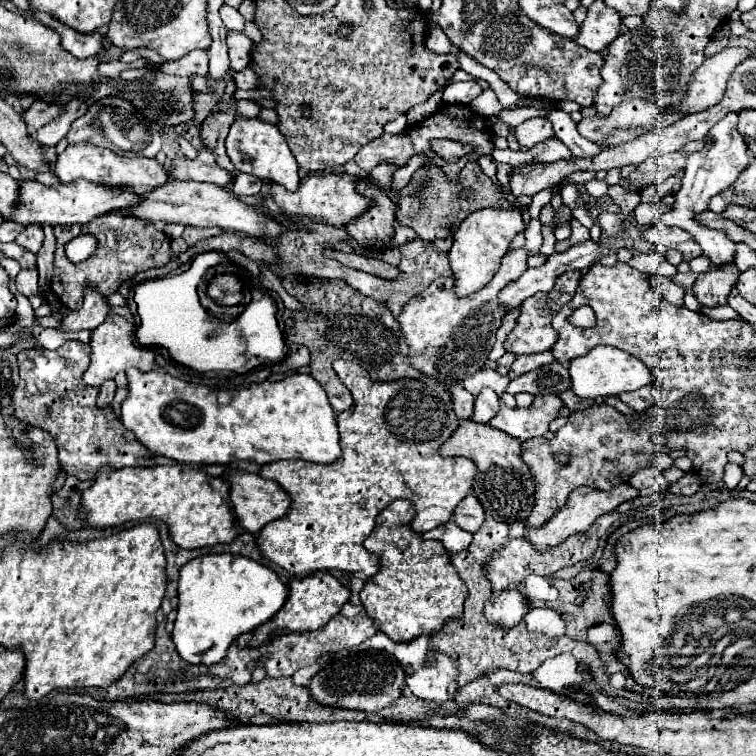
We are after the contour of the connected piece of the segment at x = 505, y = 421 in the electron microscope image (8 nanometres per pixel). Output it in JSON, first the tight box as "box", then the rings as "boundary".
{"box":[489,394,563,440],"boundary":[[[537,394],[529,408],[501,408],[489,426],[501,430],[517,440],[531,440],[545,436],[549,422],[557,418],[563,400],[555,394]]]}

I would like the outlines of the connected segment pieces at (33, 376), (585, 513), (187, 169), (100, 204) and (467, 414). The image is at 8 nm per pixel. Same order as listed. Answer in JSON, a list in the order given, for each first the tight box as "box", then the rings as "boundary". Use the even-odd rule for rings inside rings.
[{"box":[11,340,155,480],"boundary":[[[69,340],[53,352],[23,350],[23,354],[19,354],[21,380],[11,396],[15,416],[31,426],[47,430],[57,442],[61,468],[79,480],[93,480],[103,464],[115,468],[155,466],[155,456],[123,426],[113,408],[97,408],[99,388],[85,386],[83,382],[89,356],[91,346],[77,340]]]},{"box":[523,484,639,552],"boundary":[[[629,484],[613,486],[613,488],[607,490],[607,492],[601,492],[601,490],[587,490],[587,488],[575,490],[575,492],[567,498],[565,506],[563,506],[551,520],[547,520],[547,522],[545,522],[543,526],[539,526],[539,528],[525,528],[523,538],[525,538],[537,552],[545,552],[545,550],[549,550],[549,548],[559,546],[561,542],[565,542],[565,540],[567,540],[569,536],[573,536],[573,534],[587,532],[589,526],[591,526],[599,516],[603,516],[603,514],[615,510],[621,502],[633,500],[633,498],[637,498],[637,496],[639,496],[639,492],[637,492],[633,486],[629,486]]]},{"box":[169,150,231,186],"boundary":[[[201,150],[195,160],[175,158],[169,168],[169,178],[193,180],[193,182],[213,182],[219,186],[229,186],[231,182],[231,178],[227,178],[227,172],[217,166],[215,158],[207,150]]]},{"box":[13,180,143,226],"boundary":[[[75,180],[71,184],[53,184],[43,186],[39,182],[23,182],[19,190],[19,206],[15,206],[13,222],[19,222],[23,226],[27,224],[49,224],[49,226],[61,226],[61,224],[89,224],[93,218],[99,218],[107,212],[133,208],[141,202],[143,196],[135,194],[129,186],[101,186],[87,180]]]},{"box":[451,388,473,420],"boundary":[[[455,388],[451,390],[451,398],[453,398],[453,406],[455,406],[455,414],[459,420],[471,420],[473,414],[473,396],[465,390],[465,388]]]}]

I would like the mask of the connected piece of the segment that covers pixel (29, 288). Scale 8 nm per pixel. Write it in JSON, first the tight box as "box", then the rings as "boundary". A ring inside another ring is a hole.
{"box":[15,270,39,296],"boundary":[[[21,270],[15,278],[15,284],[17,284],[17,290],[23,294],[23,296],[33,296],[33,294],[39,294],[39,286],[37,286],[37,270]]]}

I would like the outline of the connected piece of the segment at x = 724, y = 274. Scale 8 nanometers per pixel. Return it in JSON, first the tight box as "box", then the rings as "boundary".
{"box":[693,264,739,306],"boundary":[[[735,264],[713,266],[697,276],[693,292],[703,306],[719,306],[727,302],[727,296],[737,284],[737,278],[739,278],[739,268]]]}

